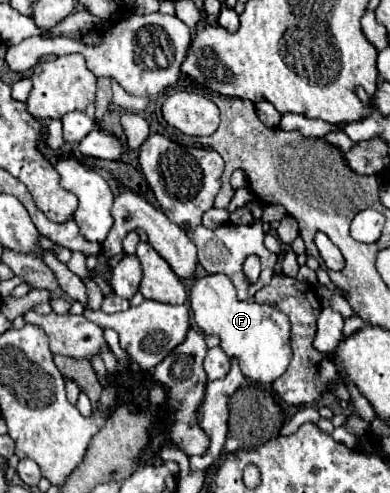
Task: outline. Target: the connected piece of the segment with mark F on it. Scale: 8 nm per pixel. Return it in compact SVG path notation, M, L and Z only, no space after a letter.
M203 274L195 276L189 286L189 304L193 322L209 336L217 336L221 340L221 348L229 358L237 358L241 372L253 382L275 382L289 366L291 346L289 346L289 316L271 304L259 304L255 300L239 300L237 290L229 276L225 274Z

